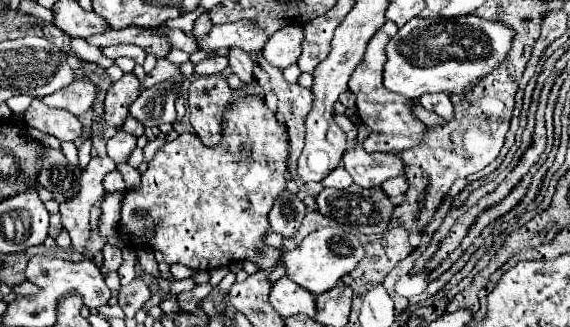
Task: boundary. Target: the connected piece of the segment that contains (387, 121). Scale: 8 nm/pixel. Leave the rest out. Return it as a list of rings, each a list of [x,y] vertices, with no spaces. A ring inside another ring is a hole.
[[[385,21],[385,25],[377,31],[377,35],[371,37],[369,47],[365,49],[365,55],[361,63],[355,67],[353,77],[349,79],[349,89],[357,97],[357,111],[359,117],[365,125],[371,127],[371,135],[363,141],[363,147],[369,153],[375,151],[401,151],[401,149],[411,149],[417,145],[425,133],[425,125],[411,113],[411,103],[405,97],[399,97],[397,93],[389,93],[383,87],[383,65],[385,65],[385,45],[389,39],[397,33],[397,25],[393,21]]]

